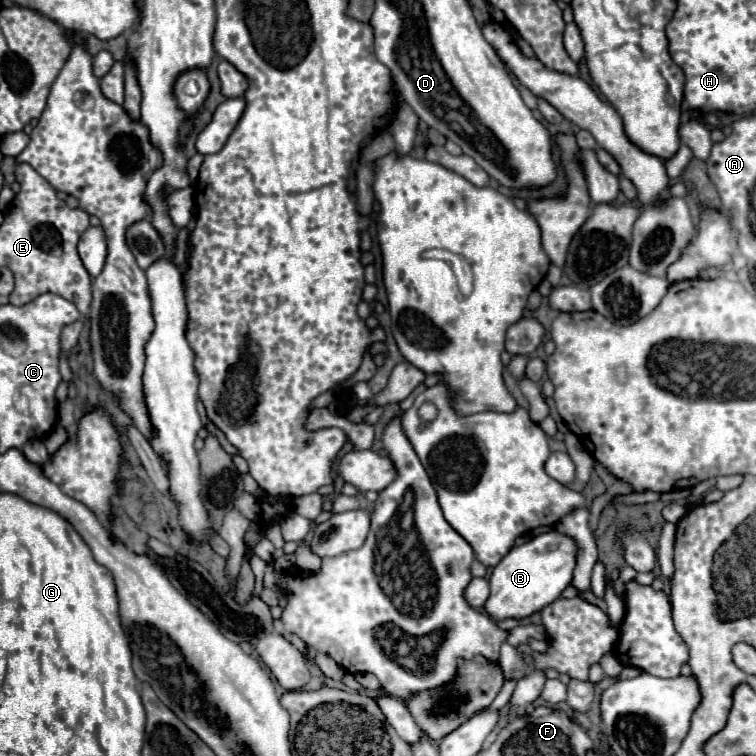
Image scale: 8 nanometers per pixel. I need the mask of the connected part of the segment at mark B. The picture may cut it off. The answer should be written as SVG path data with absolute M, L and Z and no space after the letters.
M560 530L538 534L526 544L512 548L490 576L490 598L484 604L486 612L494 620L520 620L558 600L562 590L568 588L572 580L572 570L576 566L576 550L576 542Z

